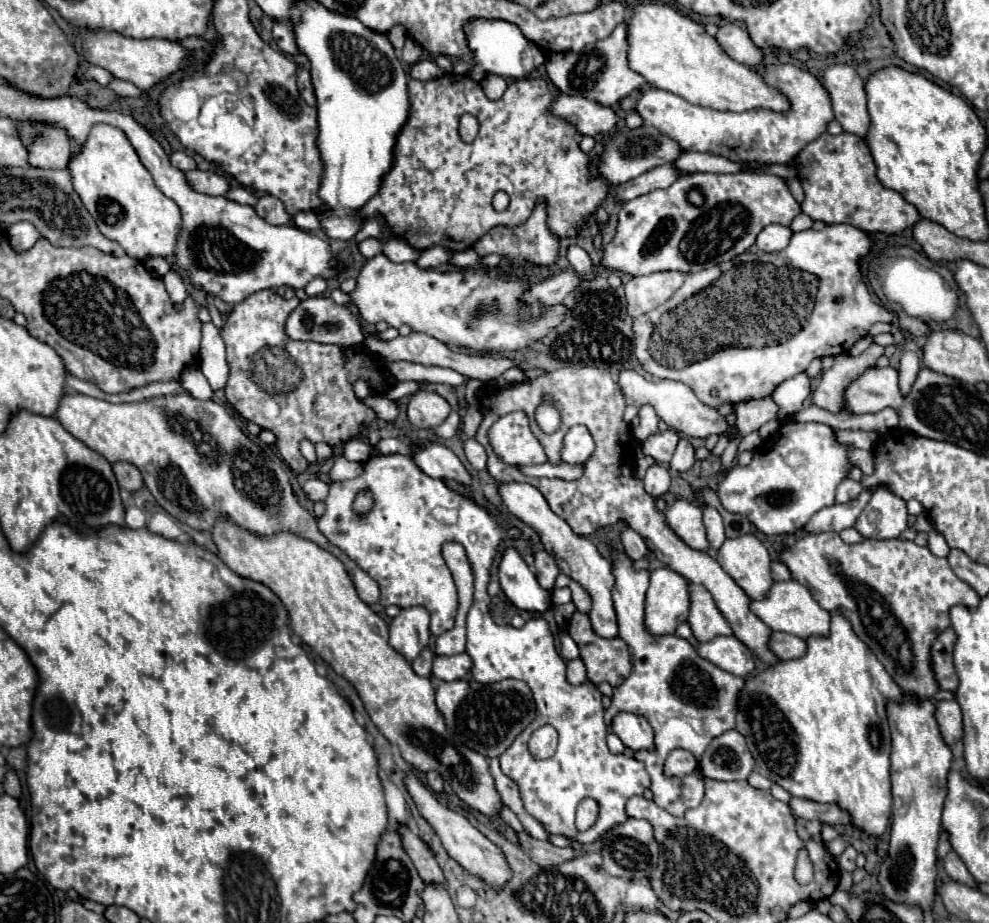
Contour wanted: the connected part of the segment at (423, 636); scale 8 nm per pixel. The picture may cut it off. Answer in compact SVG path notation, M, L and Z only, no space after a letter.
M424 607L402 609L390 623L390 647L412 663L430 641L430 615Z

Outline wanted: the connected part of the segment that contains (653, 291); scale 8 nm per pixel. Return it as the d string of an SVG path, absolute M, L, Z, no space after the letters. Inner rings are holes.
M658 271L644 277L632 277L626 283L626 311L628 315L640 317L660 303L668 301L672 293L684 283L680 271Z

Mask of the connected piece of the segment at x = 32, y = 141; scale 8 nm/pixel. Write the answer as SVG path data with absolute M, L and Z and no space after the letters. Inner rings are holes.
M18 121L16 127L28 151L28 163L32 167L66 169L72 151L70 151L70 137L64 129L28 121Z

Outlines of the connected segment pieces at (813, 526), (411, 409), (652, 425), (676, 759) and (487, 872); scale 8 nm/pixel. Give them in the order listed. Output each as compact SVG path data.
M862 491L856 499L844 503L844 505L836 503L832 507L824 507L816 515L812 515L806 529L810 533L820 533L820 531L836 531L838 533L842 529L854 527L858 515L862 513L862 509L866 507L868 501L870 501L870 493Z
M420 389L414 395L410 395L406 415L414 427L420 427L420 429L438 427L450 415L450 405L438 393Z
M640 407L640 419L638 425L632 429L634 437L638 441L644 441L648 435L654 435L658 431L658 415L652 407Z
M676 749L668 755L666 759L666 775L688 775L688 773L694 773L698 767L698 761L692 757L690 751L684 751L684 749Z
M414 773L406 777L406 787L408 787L410 795L414 797L422 817L434 827L434 831L438 833L444 849L448 851L448 855L454 861L458 861L468 873L480 877L484 883L488 883L494 889L502 889L502 885L506 885L512 879L512 869L508 867L508 861L506 861L504 853L500 851L500 847L496 847L488 837L484 837L466 817L462 817L456 811L440 805L438 799L434 797L434 793L428 787L424 787Z

